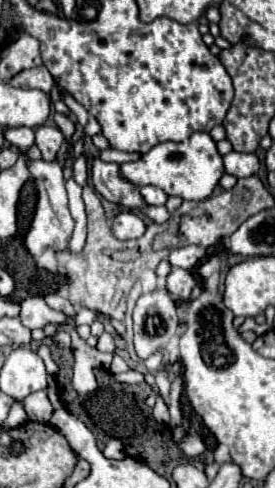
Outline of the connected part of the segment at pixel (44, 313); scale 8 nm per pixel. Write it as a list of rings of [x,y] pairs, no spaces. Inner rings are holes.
[[[27,297],[21,303],[23,325],[27,325],[29,329],[43,329],[45,325],[65,321],[65,315],[61,311],[53,311],[51,307],[47,307],[47,303],[33,301],[33,299],[43,299],[43,297]]]

